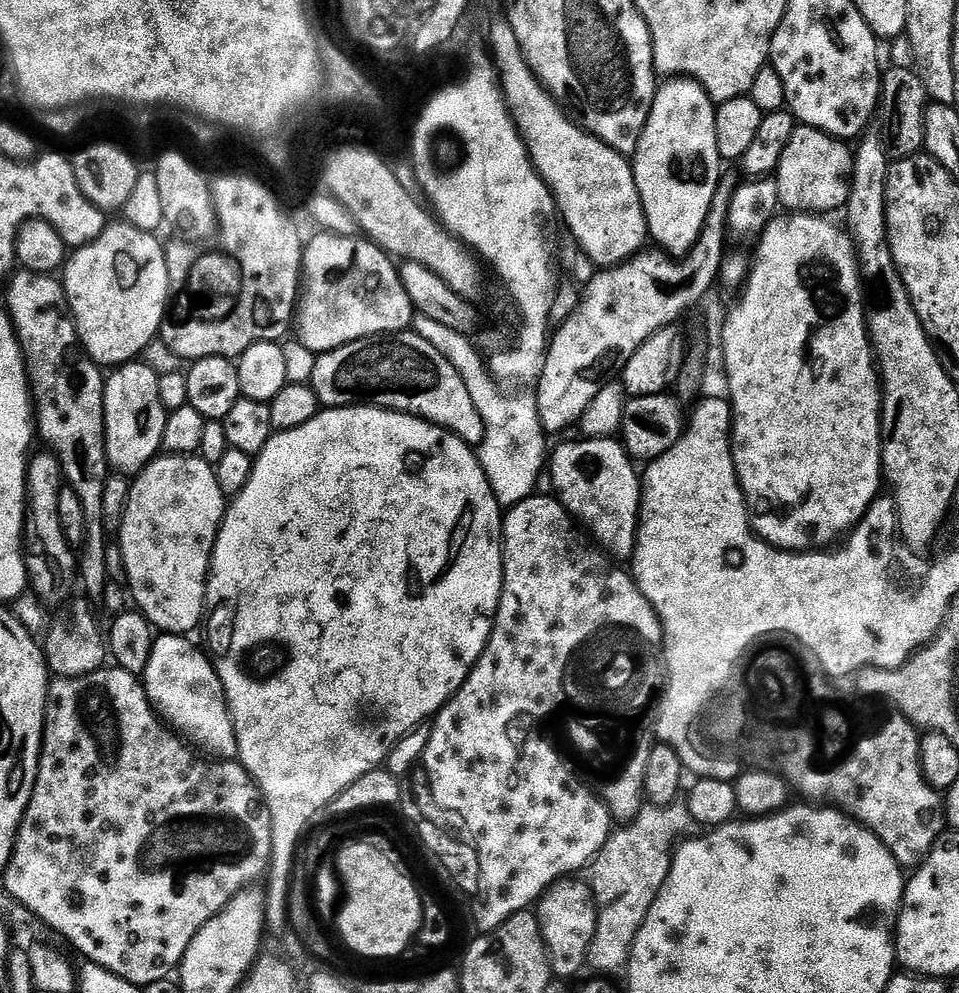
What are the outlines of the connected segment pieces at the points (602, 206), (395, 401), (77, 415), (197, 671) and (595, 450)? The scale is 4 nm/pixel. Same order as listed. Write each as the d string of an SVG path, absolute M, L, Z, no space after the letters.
M511 24L504 26L498 47L508 95L517 110L516 116L519 116L521 128L532 143L536 163L551 180L552 187L556 188L565 216L575 228L576 235L596 260L613 261L619 265L632 259L645 247L644 240L649 239L649 234L629 157L615 152L574 123L547 88L542 92L536 89L538 79L530 77L527 68L524 68L526 58L518 46Z
M413 330L367 336L332 352L319 353L310 383L324 408L388 408L446 428L469 446L483 442L482 415L478 414L461 375Z
M17 271L7 281L6 311L12 317L12 325L16 328L16 337L20 340L20 348L28 366L28 382L32 390L34 420L38 425L39 439L41 436L48 443L45 445L60 459L67 487L72 488L74 494L78 494L78 502L82 502L86 534L82 545L84 557L79 557L78 572L84 575L84 584L89 592L87 595L100 598L103 597L108 576L102 506L104 483L110 475L104 441L106 376L105 373L100 373L103 371L96 361L82 351L63 283L55 283L52 279L54 278L42 272Z
M160 634L153 639L150 662L142 674L144 691L148 693L148 699L161 721L173 733L183 737L193 749L220 762L235 761L240 755L240 747L236 727L232 721L232 711L228 709L228 696L224 693L220 675L216 673L216 665L212 663L209 653L203 647L195 648L188 640L191 639L184 634Z
M579 439L551 449L551 491L581 525L584 523L592 531L591 539L601 549L607 550L617 561L627 561L636 550L636 532L640 529L641 473L638 468L636 472L633 457L619 439Z

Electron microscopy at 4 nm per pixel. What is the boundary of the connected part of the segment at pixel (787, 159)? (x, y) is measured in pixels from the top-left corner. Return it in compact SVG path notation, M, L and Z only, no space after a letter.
M797 126L782 158L778 162L774 179L778 186L781 205L796 214L817 214L843 209L848 203L848 191L852 188L852 161L854 152L843 139L827 132Z

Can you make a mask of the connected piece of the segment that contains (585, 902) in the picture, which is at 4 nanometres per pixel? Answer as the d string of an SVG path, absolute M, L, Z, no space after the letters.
M565 878L552 885L538 901L538 915L544 945L552 962L553 973L560 976L576 976L583 964L587 965L596 933L596 897L591 887L580 878Z

